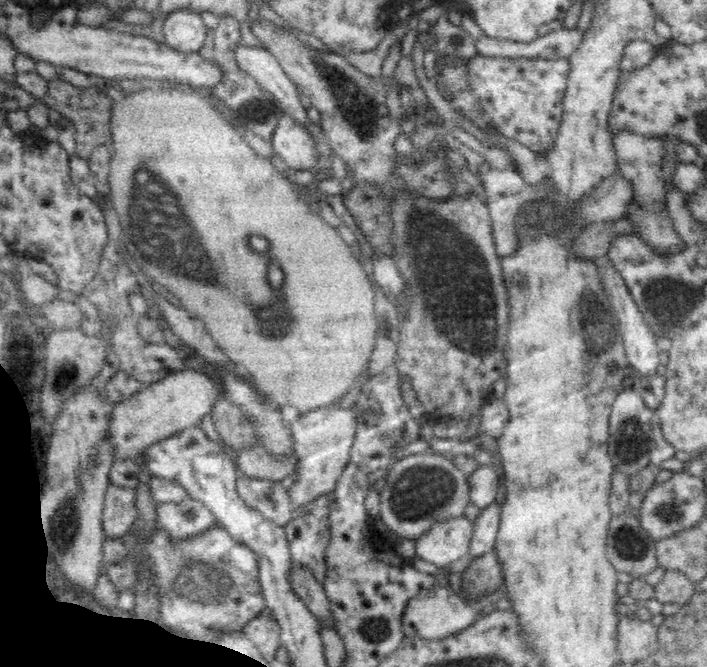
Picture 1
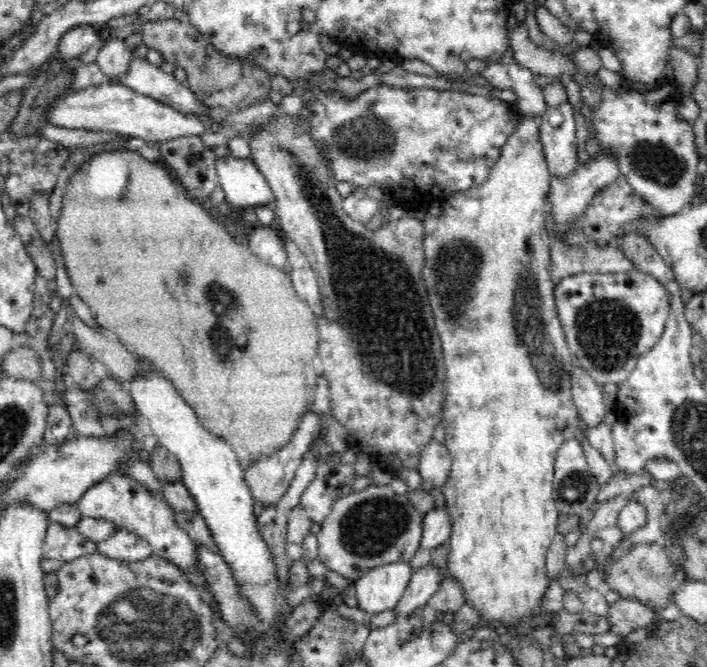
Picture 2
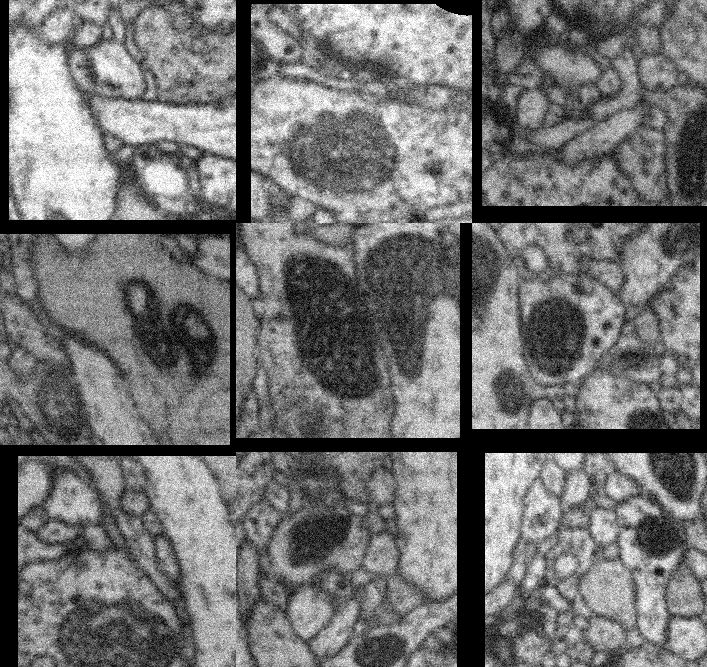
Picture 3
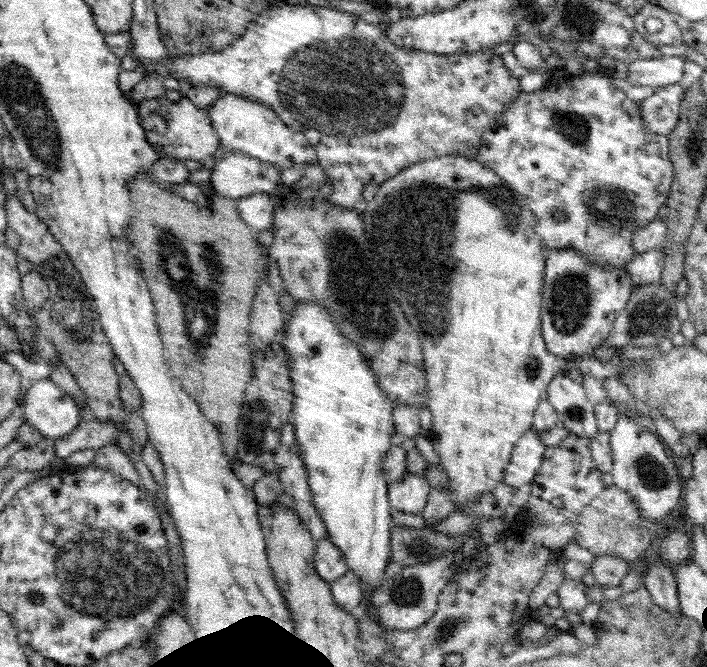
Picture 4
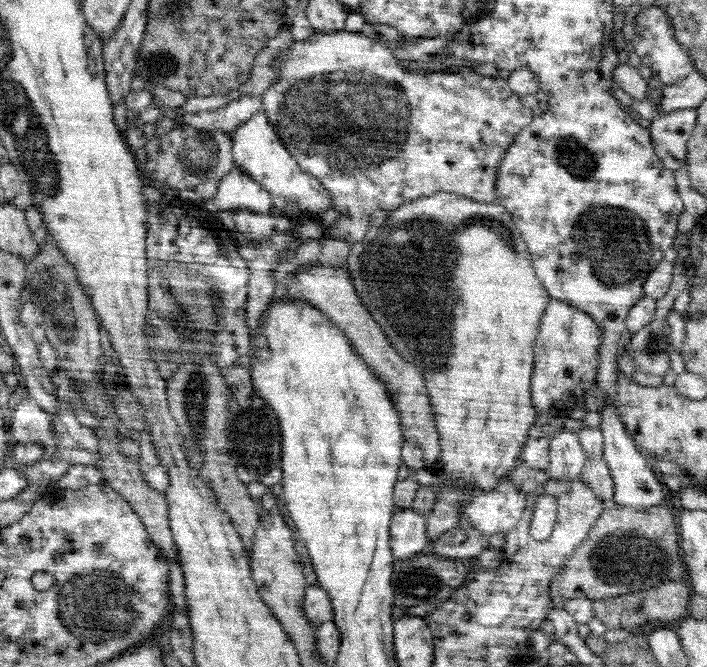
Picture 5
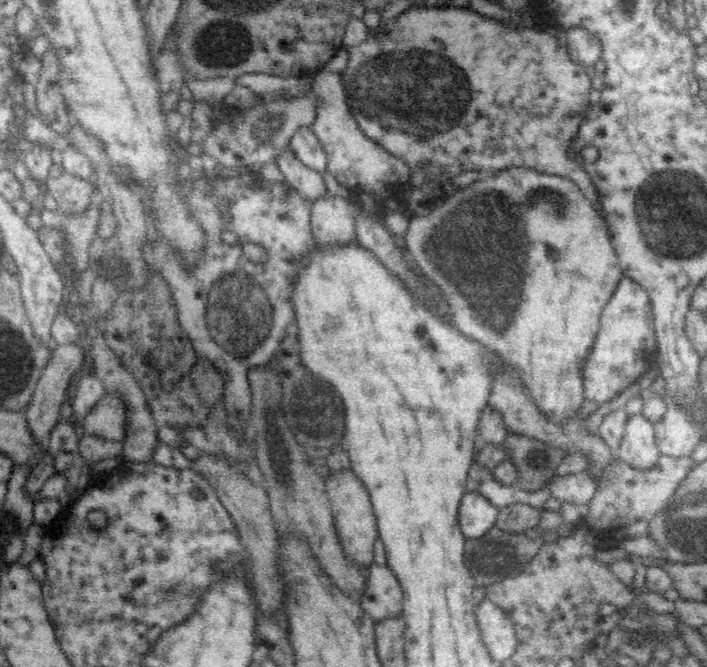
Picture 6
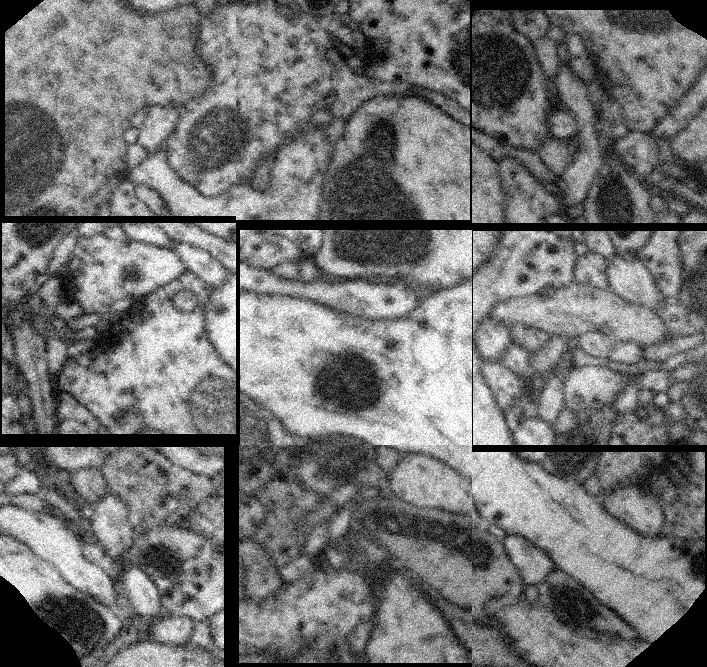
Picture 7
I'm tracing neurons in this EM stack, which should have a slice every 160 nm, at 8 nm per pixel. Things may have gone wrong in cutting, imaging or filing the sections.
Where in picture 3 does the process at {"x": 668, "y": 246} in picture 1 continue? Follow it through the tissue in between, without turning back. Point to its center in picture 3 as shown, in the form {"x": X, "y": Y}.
{"x": 532, "y": 105}

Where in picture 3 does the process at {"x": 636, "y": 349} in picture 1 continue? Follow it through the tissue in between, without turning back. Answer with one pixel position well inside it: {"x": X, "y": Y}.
{"x": 545, "y": 420}

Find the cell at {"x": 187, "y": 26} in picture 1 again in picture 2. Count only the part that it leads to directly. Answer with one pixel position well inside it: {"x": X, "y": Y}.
{"x": 115, "y": 58}

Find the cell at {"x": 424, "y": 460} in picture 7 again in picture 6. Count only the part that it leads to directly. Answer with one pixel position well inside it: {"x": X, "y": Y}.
{"x": 356, "y": 526}

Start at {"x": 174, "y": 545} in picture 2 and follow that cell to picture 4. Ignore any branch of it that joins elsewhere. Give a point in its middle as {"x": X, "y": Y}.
{"x": 54, "y": 415}

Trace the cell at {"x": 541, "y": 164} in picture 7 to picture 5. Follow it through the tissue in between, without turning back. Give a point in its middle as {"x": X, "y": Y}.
{"x": 377, "y": 137}

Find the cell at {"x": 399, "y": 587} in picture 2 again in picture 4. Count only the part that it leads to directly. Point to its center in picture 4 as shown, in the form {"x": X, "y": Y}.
{"x": 330, "y": 564}

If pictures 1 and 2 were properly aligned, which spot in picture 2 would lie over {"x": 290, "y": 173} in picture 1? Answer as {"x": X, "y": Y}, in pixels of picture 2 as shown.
{"x": 229, "y": 221}

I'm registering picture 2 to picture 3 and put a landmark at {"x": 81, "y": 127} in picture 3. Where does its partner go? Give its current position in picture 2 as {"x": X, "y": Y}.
{"x": 108, "y": 121}

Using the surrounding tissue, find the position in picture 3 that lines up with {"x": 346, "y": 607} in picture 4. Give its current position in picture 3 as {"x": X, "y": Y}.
{"x": 321, "y": 665}

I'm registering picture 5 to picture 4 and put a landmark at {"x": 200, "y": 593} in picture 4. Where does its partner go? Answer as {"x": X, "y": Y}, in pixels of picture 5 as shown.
{"x": 194, "y": 631}

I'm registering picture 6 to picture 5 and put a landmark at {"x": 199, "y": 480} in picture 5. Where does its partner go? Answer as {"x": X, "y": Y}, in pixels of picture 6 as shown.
{"x": 272, "y": 465}

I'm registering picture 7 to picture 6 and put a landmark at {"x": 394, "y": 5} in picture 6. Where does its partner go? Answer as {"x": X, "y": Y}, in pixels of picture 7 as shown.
{"x": 150, "y": 91}

